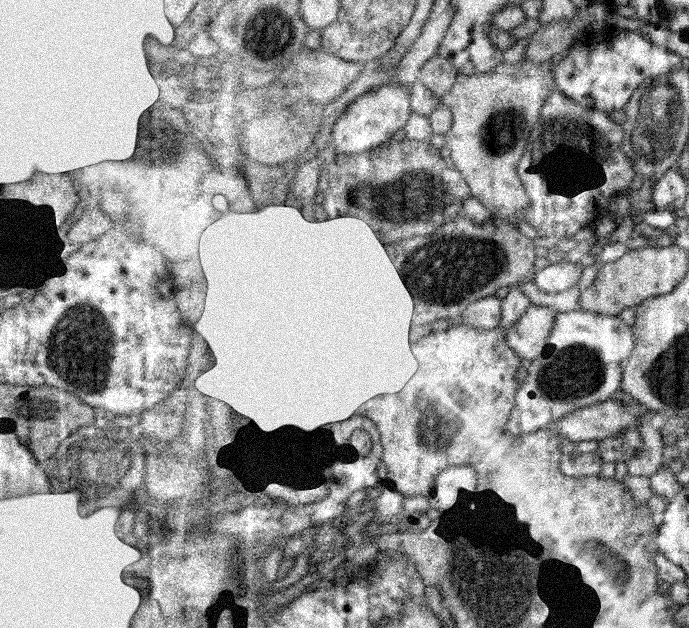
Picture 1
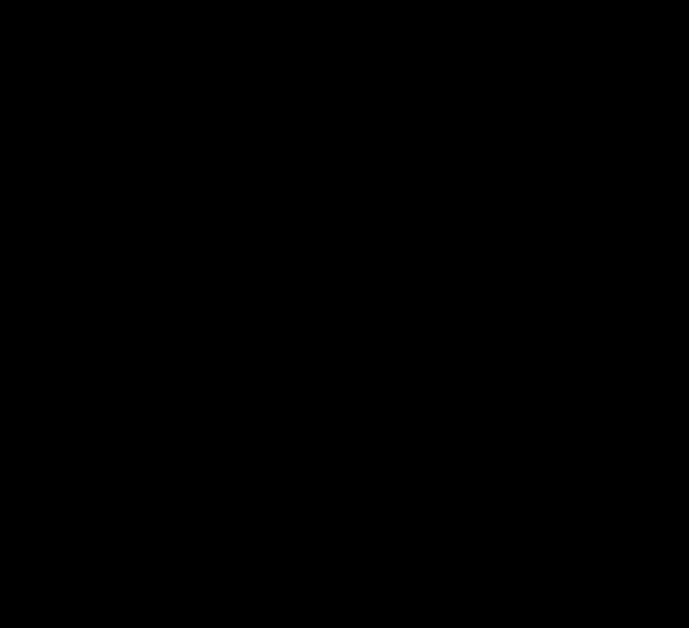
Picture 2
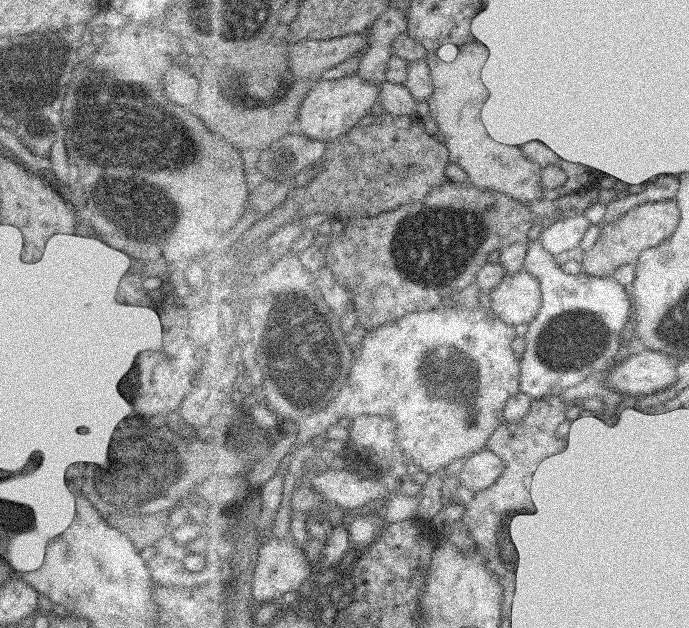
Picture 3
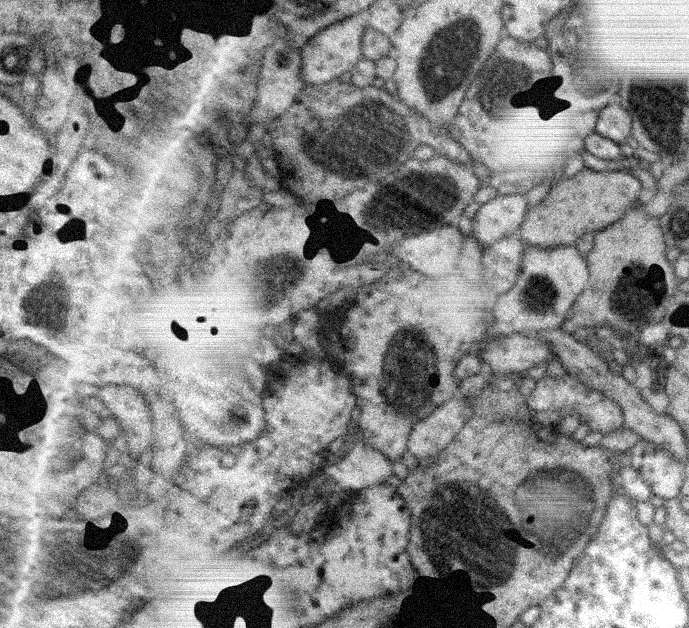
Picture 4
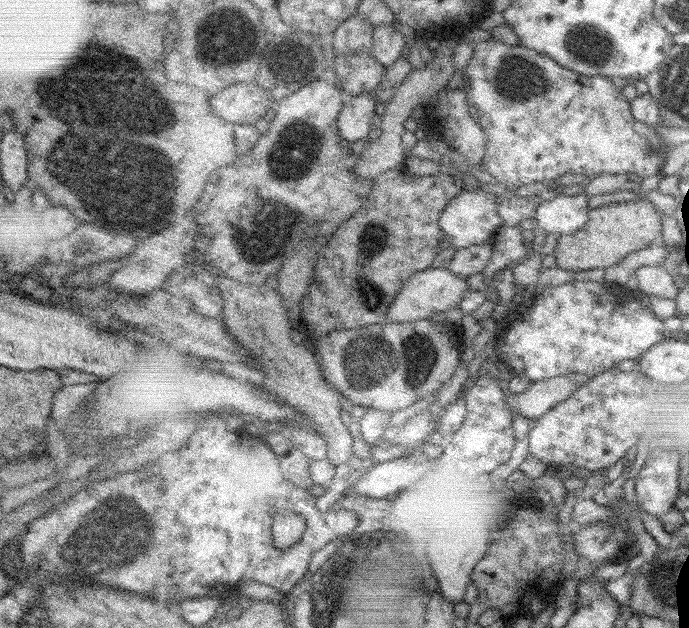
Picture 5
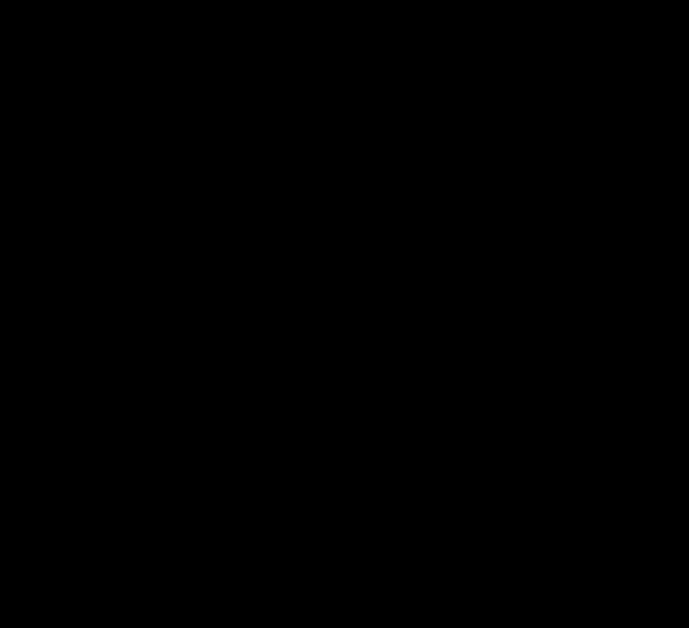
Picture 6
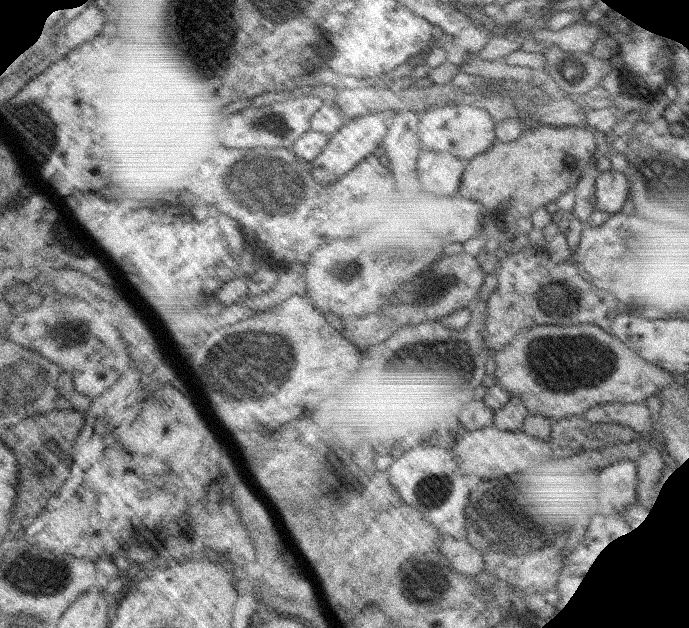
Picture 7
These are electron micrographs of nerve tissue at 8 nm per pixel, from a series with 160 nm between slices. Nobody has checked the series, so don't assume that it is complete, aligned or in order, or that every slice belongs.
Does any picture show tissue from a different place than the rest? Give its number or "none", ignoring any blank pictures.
none

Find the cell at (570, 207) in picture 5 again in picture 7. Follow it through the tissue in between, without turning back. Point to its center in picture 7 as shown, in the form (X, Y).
(455, 219)

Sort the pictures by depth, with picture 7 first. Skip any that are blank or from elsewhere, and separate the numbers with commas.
7, 4, 1, 3, 5

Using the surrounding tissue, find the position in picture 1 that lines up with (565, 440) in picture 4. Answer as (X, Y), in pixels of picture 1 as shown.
(600, 514)

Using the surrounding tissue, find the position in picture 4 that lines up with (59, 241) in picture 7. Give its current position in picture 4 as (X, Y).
(186, 519)

